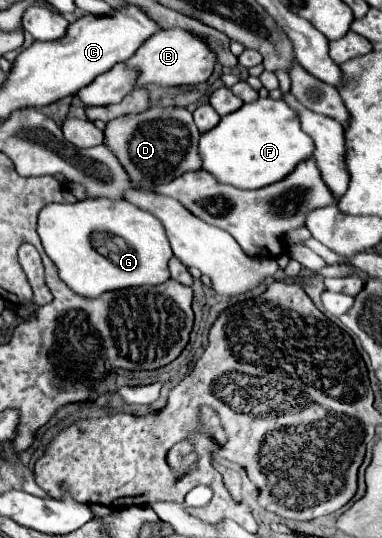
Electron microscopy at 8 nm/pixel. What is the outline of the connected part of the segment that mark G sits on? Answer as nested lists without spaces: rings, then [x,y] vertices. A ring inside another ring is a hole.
[[[86,198],[76,204],[48,204],[38,216],[38,234],[46,254],[56,264],[60,278],[76,292],[86,298],[96,298],[108,290],[120,290],[130,286],[156,286],[170,278],[168,260],[172,258],[170,242],[164,226],[150,212],[126,202],[108,198]]]

